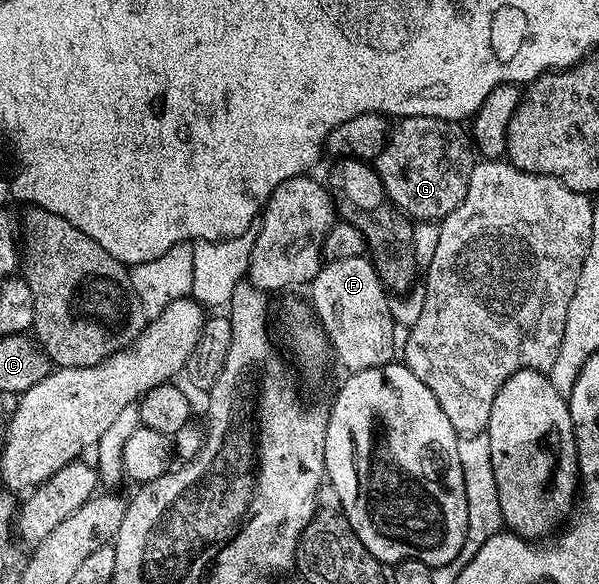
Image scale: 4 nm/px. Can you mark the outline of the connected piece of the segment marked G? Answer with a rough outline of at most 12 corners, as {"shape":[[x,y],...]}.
{"shape":[[410,115],[375,156],[389,200],[441,221],[467,192],[473,140]]}

